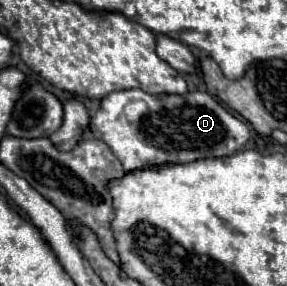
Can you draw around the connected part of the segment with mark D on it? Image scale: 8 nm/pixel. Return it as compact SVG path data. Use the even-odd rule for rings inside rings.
M125 89L109 93L99 111L89 123L93 137L105 141L117 155L125 171L133 171L145 165L163 163L189 163L203 157L223 157L237 153L251 139L249 127L221 107L209 93L189 91L185 95L149 95L141 89ZM131 99L143 99L149 107L139 125L129 123L123 117L123 105Z

